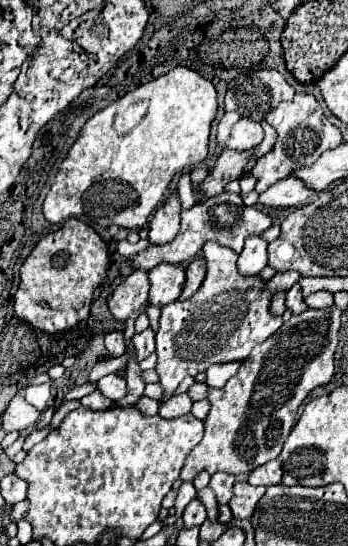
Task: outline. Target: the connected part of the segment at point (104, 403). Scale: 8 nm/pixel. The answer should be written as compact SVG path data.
M94 390L92 394L80 398L80 404L90 408L90 410L108 410L108 408L114 406L114 402L110 398L106 398L106 396L102 396L98 390Z

